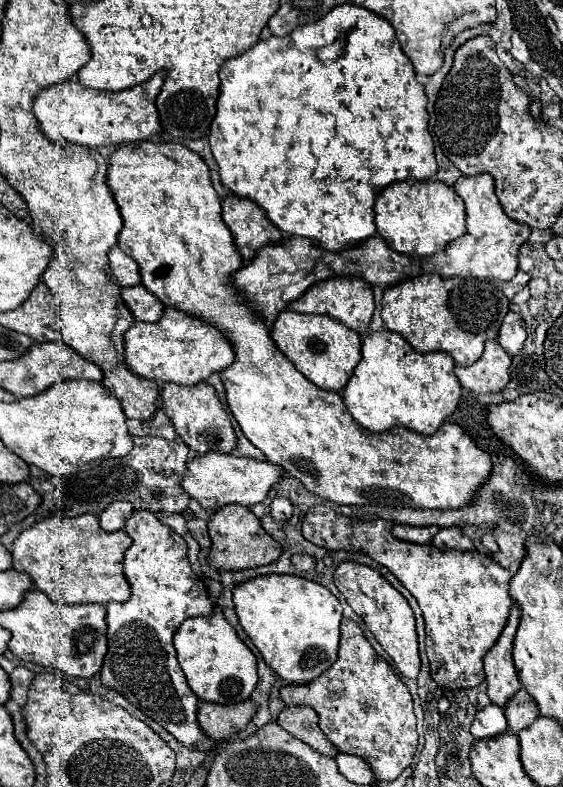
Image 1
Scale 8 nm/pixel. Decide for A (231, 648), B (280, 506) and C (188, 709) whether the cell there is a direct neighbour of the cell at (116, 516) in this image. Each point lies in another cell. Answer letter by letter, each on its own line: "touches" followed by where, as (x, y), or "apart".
A: apart
B: apart
C: touches (127, 518)

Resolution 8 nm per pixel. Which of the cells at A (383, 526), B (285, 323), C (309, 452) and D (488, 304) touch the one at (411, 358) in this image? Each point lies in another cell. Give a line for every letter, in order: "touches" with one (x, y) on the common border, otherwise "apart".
A: apart
B: touches (355, 366)
C: touches (389, 428)
D: touches (417, 350)

